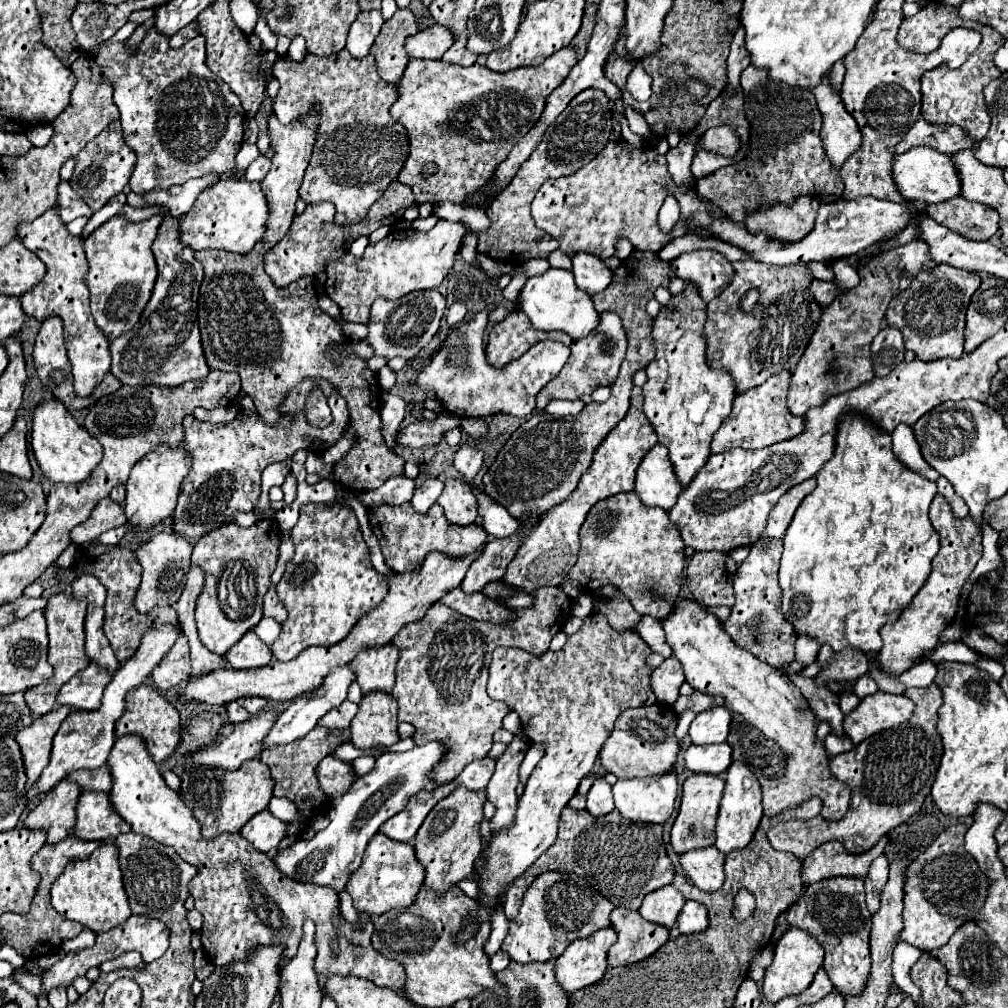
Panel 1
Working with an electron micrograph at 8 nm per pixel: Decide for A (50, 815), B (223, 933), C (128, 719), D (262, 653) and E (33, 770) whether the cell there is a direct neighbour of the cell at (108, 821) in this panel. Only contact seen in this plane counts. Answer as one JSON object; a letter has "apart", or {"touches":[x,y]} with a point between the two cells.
{"A":{"touches":[75,812]},"B":{"touches":[118,812]},"C":"apart","D":"apart","E":"apart"}

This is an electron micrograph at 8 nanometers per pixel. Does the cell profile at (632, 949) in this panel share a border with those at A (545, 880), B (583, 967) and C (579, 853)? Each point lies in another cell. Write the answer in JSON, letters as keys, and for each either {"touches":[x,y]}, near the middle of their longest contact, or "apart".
{"A":{"touches":[609,916]},"B":{"touches":[611,945]},"C":{"touches":[626,908]}}

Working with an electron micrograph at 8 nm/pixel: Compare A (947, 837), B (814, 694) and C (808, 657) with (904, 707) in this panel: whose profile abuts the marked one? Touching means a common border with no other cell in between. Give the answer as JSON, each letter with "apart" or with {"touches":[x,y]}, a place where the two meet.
{"A":"apart","B":{"touches":[843,727]},"C":"apart"}

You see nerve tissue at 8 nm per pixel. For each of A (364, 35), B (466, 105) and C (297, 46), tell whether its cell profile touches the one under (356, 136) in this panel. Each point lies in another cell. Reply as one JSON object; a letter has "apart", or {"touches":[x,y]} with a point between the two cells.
{"A":{"touches":[354,56]},"B":{"touches":[402,127]},"C":{"touches":[297,60]}}

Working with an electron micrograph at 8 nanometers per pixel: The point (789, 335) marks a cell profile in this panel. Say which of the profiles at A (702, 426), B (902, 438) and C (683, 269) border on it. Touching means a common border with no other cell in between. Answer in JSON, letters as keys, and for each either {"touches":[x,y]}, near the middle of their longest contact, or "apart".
{"A":{"touches":[705,354]},"B":"apart","C":{"touches":[725,285]}}

